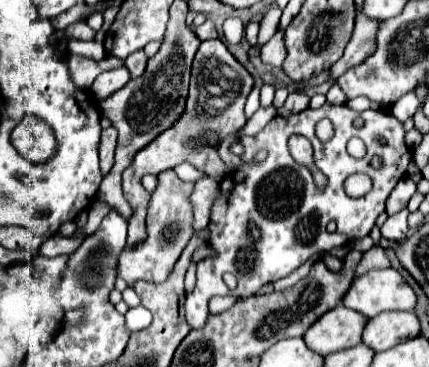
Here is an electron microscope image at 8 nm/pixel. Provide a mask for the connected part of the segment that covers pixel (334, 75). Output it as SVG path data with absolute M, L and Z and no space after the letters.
M365 17L355 19L355 31L345 49L345 55L329 69L329 75L333 81L337 81L347 69L359 65L359 61L363 61L363 57L367 57L367 53L371 53L371 45L375 43L377 25L379 25L377 21L367 21Z

